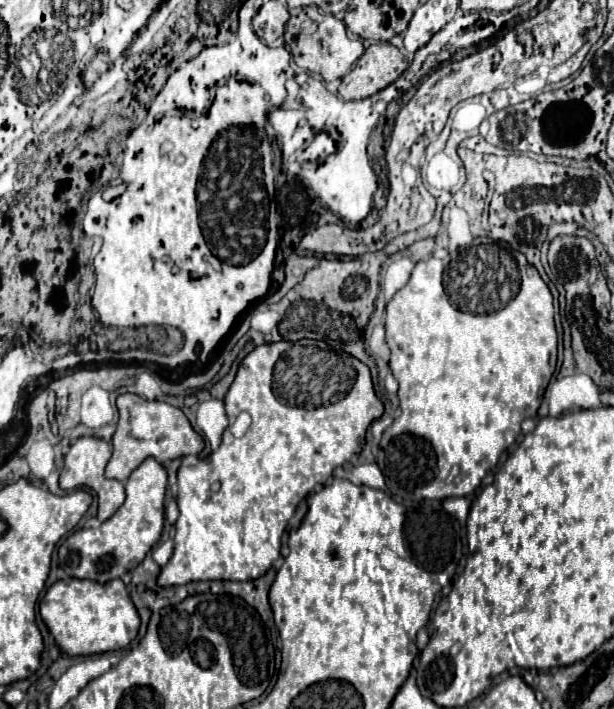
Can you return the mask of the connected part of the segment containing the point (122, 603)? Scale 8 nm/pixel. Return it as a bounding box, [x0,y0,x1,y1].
[40,578,140,656]

